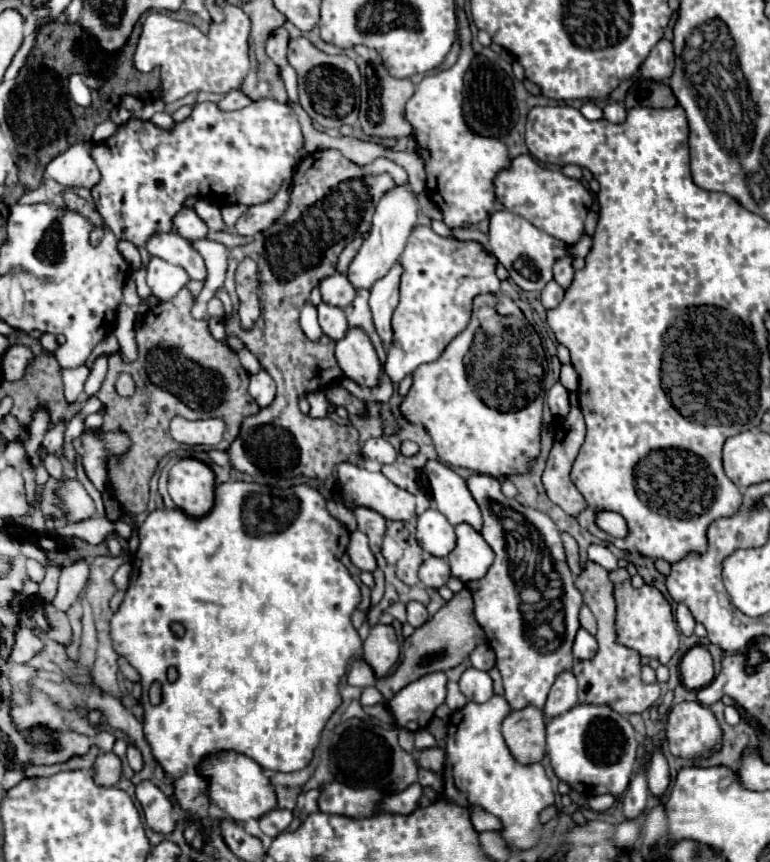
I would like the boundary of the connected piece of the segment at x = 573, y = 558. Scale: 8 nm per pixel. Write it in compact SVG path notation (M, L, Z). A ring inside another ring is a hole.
M562 533L562 541L564 541L564 549L566 549L566 557L568 557L568 565L570 565L572 573L580 575L582 567L578 563L578 543L576 543L576 539L568 533Z

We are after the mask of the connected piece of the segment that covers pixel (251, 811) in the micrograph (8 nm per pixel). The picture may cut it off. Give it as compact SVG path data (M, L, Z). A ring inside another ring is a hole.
M220 751L214 755L208 755L202 759L198 773L206 777L208 781L208 795L212 801L218 803L220 809L226 811L226 815L238 823L254 817L260 819L270 807L276 807L276 793L268 781L268 777L262 775L262 769L258 763L254 763L250 757L236 753L236 751Z

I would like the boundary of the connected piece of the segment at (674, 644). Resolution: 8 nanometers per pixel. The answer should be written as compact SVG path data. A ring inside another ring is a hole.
M626 569L612 571L610 579L614 579L614 597L618 599L618 607L616 607L618 641L626 643L626 647L634 647L642 657L668 663L670 657L680 647L680 635L678 635L678 627L676 627L670 603L652 585L642 585L640 589L634 589L630 585L630 575Z

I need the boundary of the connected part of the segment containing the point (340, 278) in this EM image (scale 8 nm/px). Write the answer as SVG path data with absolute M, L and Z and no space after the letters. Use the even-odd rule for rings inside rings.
M334 273L330 279L324 279L320 283L320 291L322 291L322 299L326 303L342 307L342 309L346 305L350 305L356 297L356 289L348 281L348 277L342 273Z

